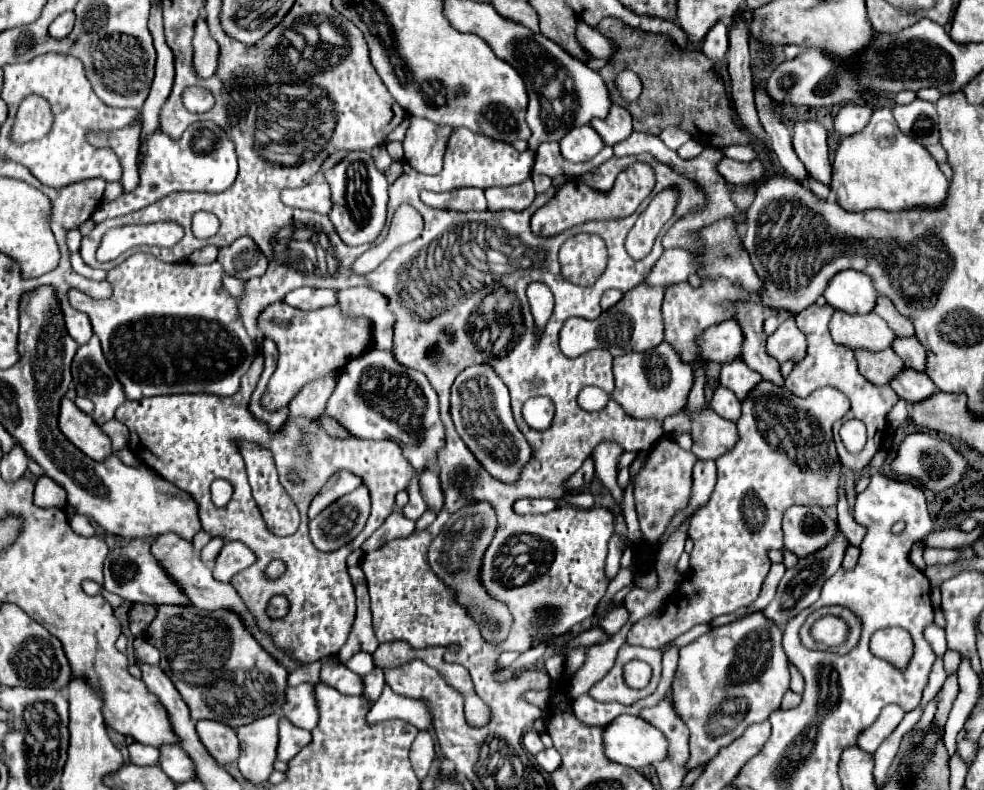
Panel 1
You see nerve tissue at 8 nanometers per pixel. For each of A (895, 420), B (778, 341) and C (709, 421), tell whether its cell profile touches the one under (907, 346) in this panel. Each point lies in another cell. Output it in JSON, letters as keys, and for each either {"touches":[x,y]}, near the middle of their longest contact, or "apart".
{"A":"apart","B":"apart","C":"apart"}

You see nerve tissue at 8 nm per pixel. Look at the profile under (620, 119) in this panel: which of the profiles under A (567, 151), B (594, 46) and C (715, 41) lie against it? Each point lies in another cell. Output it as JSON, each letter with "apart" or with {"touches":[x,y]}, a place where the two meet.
{"A":{"touches":[598,134]},"B":"apart","C":"apart"}

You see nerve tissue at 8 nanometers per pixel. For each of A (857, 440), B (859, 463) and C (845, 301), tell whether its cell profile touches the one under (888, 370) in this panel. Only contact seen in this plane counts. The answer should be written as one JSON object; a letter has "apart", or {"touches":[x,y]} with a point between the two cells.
{"A":"apart","B":{"touches":[862,374]},"C":"apart"}

